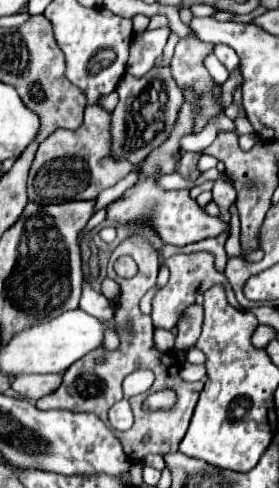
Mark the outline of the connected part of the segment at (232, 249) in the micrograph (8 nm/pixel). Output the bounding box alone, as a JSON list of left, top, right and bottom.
[225,204,241,256]

